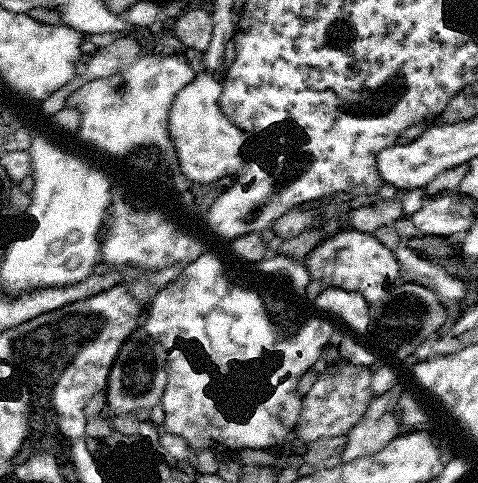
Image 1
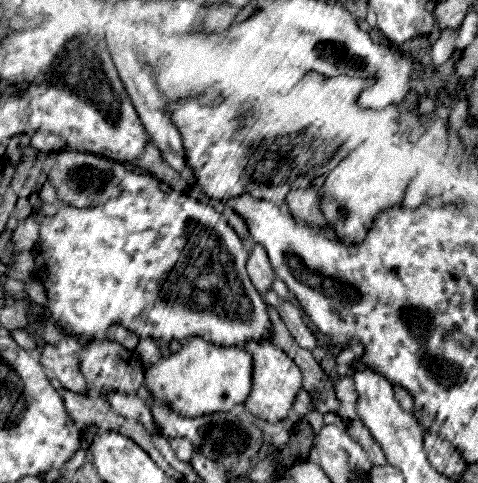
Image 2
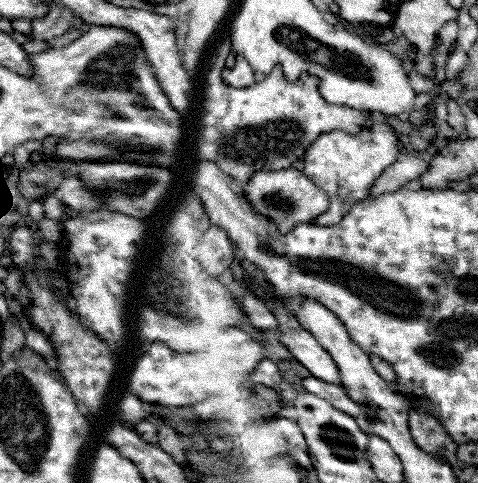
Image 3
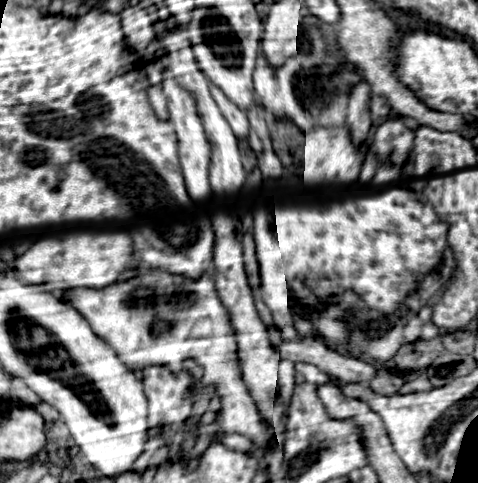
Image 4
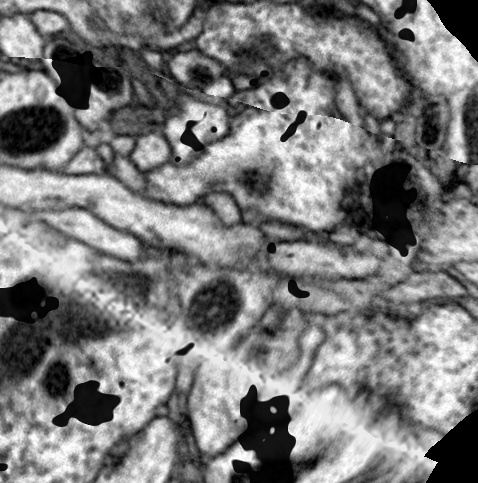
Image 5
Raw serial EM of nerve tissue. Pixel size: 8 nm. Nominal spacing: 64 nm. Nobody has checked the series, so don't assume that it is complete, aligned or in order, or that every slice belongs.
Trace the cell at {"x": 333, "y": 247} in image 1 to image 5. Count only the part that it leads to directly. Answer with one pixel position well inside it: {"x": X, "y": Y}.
{"x": 151, "y": 151}

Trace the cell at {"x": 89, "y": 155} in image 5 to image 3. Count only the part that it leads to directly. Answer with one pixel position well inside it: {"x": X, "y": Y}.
{"x": 331, "y": 393}

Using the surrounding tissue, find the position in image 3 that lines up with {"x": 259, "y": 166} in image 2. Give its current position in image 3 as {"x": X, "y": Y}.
{"x": 229, "y": 146}

